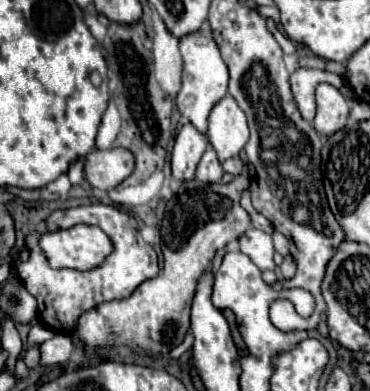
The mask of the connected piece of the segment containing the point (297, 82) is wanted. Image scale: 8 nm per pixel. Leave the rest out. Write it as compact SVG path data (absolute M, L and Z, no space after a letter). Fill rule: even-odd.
M297 69L291 73L291 91L301 115L311 121L315 115L315 87L325 81L343 81L339 75L321 69Z

